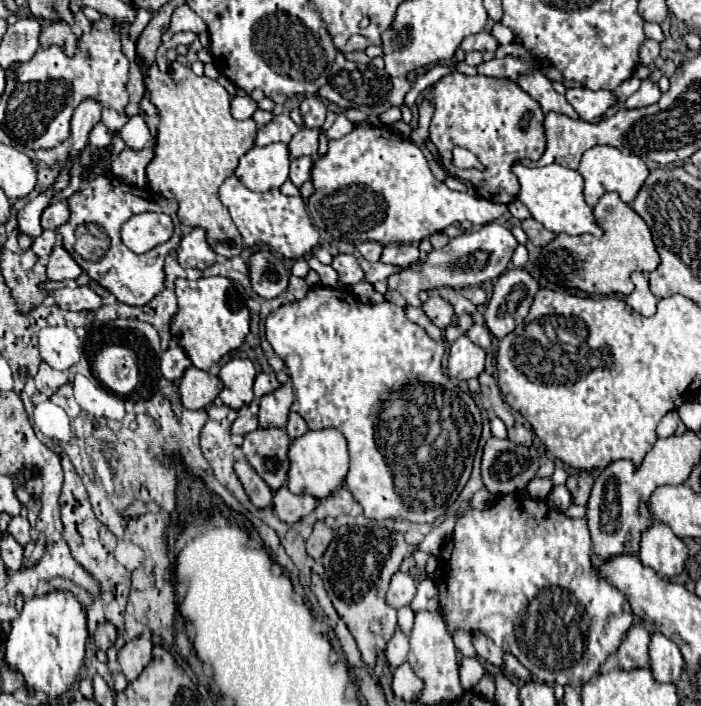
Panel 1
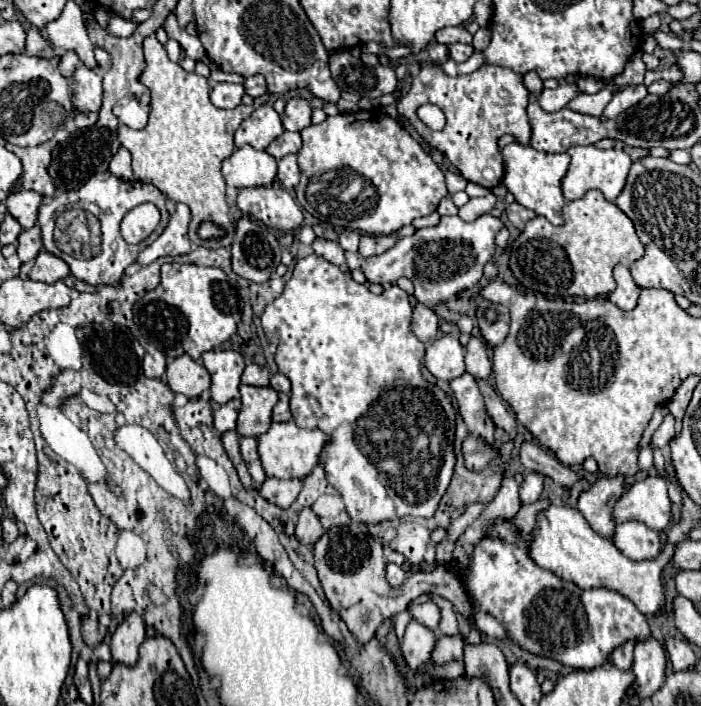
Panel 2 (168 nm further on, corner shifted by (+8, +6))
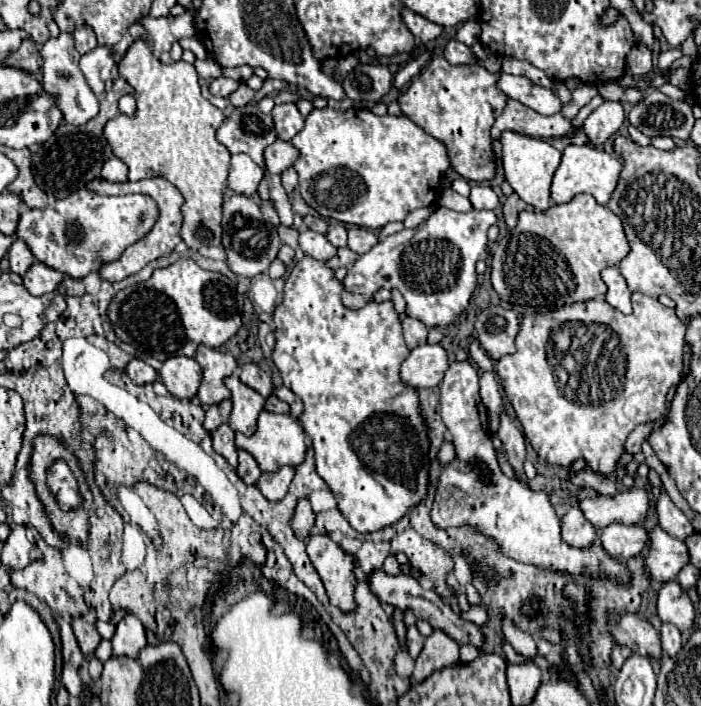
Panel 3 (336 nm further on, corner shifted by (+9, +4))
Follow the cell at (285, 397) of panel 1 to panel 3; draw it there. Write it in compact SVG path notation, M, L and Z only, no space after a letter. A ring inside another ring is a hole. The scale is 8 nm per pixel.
M237 375L225 377L225 385L231 391L231 417L229 427L233 431L241 431L243 435L253 435L257 429L257 417L263 411L265 399L255 393L255 389L243 385Z

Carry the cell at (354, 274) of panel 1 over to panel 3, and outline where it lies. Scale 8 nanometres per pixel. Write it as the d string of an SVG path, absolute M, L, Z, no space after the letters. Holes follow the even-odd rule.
M305 229L299 233L299 247L303 249L305 255L309 255L317 261L327 261L337 253L337 249L321 233L317 233L313 229Z

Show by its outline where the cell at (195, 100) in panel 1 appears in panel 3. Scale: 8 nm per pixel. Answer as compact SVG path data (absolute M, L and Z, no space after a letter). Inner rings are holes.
M141 39L133 41L133 45L127 49L125 57L119 61L119 75L135 89L135 99L137 99L137 109L133 115L123 115L119 113L117 117L109 119L103 135L107 143L113 149L113 155L119 157L127 167L129 173L127 177L131 181L141 181L147 177L163 175L169 179L183 195L183 227L179 231L181 239L195 251L205 245L221 245L221 205L223 205L223 187L227 181L227 171L229 171L229 151L215 139L217 127L223 123L223 113L211 105L203 95L201 87L197 83L197 71L193 65L185 61L177 63L161 63L149 49L149 45Z

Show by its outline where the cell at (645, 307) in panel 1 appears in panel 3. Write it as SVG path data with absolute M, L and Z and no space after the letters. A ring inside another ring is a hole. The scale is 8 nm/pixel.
M607 267L601 271L601 279L607 285L607 303L613 305L615 309L619 309L621 313L631 313L631 291L627 289L627 283L623 279L623 275L619 273L619 267Z

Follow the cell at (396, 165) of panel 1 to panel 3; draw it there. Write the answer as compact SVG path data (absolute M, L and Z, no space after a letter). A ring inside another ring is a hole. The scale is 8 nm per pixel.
M313 109L305 117L305 127L291 139L291 143L299 149L299 159L293 167L299 175L299 189L307 205L311 205L321 217L369 227L373 231L389 221L403 221L413 209L431 205L441 191L441 171L449 167L445 145L419 129L419 125L415 125L407 115L379 117L369 109Z

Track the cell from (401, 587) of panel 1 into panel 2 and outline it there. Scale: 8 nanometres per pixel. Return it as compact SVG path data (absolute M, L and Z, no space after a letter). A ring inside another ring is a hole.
M388 563L388 567L386 567L386 579L388 579L388 583L392 587L400 587L406 581L406 573L398 565Z

